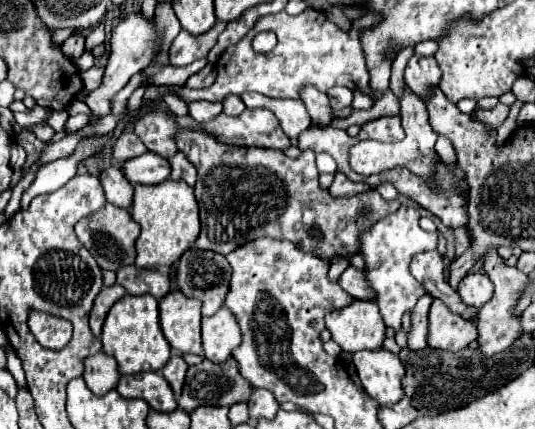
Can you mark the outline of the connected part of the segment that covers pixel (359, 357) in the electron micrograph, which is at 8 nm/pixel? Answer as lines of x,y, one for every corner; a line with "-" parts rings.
361,350
353,354
353,364
365,392
381,406
397,404
403,398
401,380
405,368
397,354
389,350

